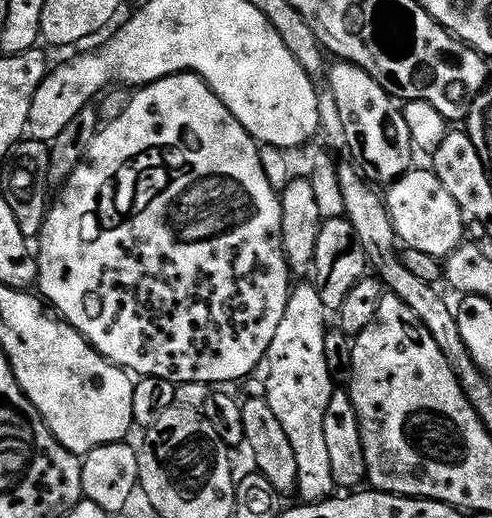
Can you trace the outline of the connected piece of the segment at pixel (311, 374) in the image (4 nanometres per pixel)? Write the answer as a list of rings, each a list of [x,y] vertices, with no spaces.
[[[300,281],[300,283],[291,288],[290,294],[288,296],[288,304],[286,305],[286,313],[282,313],[282,321],[278,324],[278,330],[274,333],[274,341],[270,341],[270,349],[268,350],[268,354],[266,356],[266,368],[268,367],[268,384],[266,384],[266,391],[272,395],[272,400],[268,403],[271,409],[274,411],[276,417],[278,417],[278,422],[282,425],[282,429],[284,429],[286,436],[290,441],[290,445],[292,445],[292,449],[294,449],[294,457],[296,457],[297,463],[297,485],[298,485],[298,493],[305,502],[319,502],[321,499],[325,499],[328,496],[333,494],[335,490],[335,483],[333,481],[333,470],[330,469],[330,453],[327,451],[326,446],[326,429],[324,426],[326,425],[326,409],[330,405],[330,397],[332,396],[334,390],[334,382],[332,379],[332,375],[330,373],[330,368],[326,363],[326,337],[327,333],[330,330],[330,324],[328,324],[328,315],[326,312],[326,304],[321,295],[321,288],[317,286],[315,282],[312,283],[304,283],[308,281]]]

